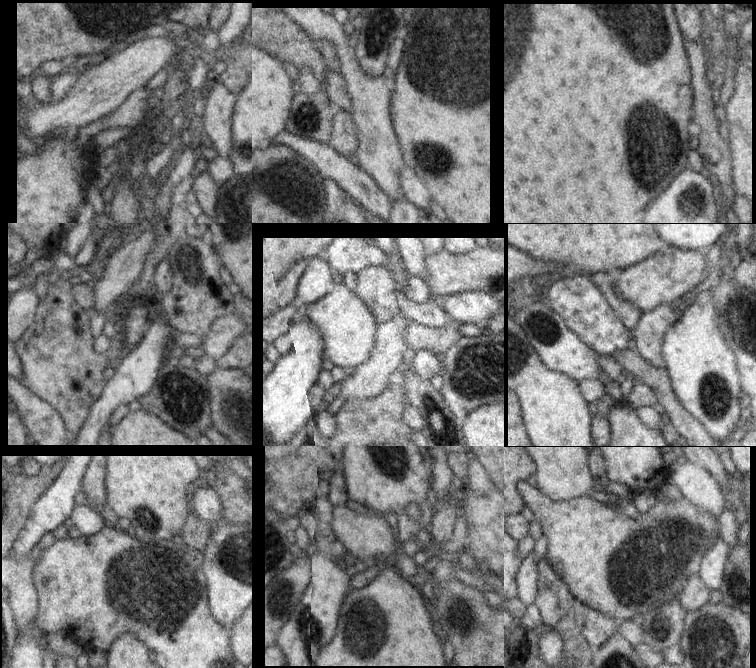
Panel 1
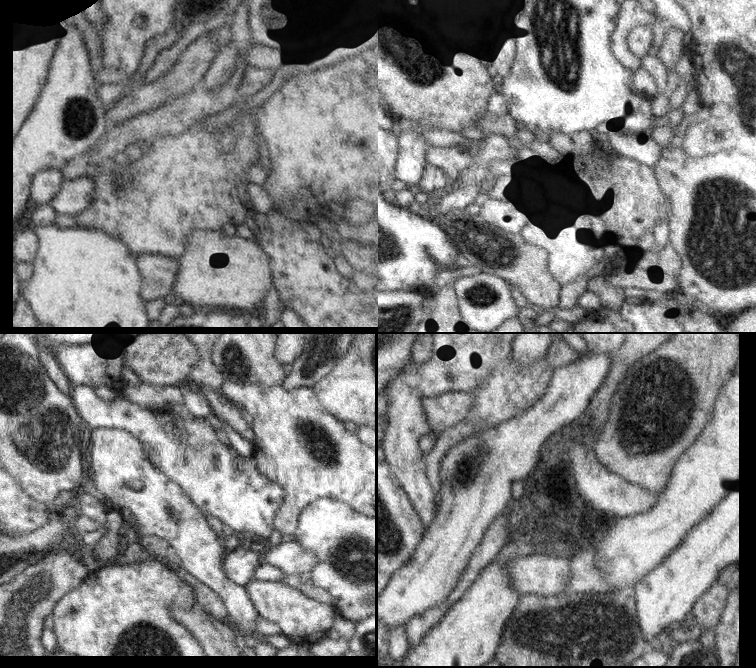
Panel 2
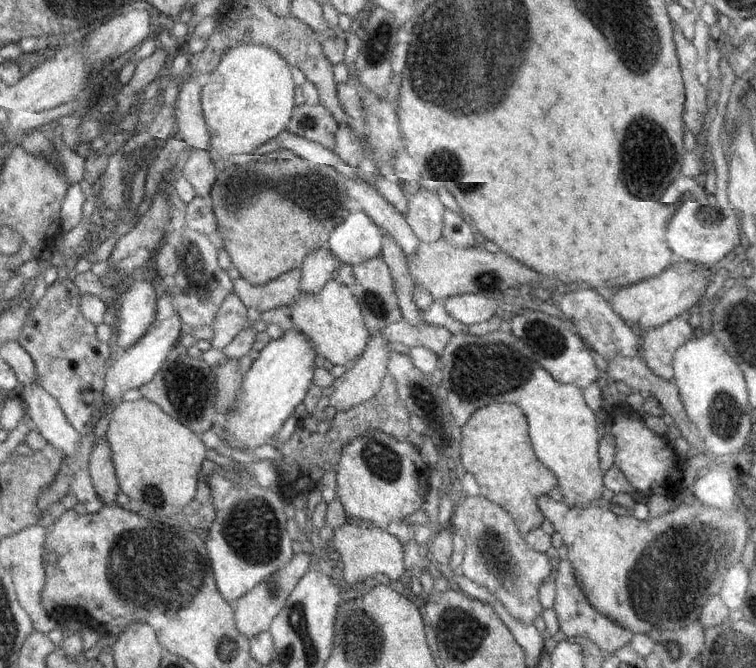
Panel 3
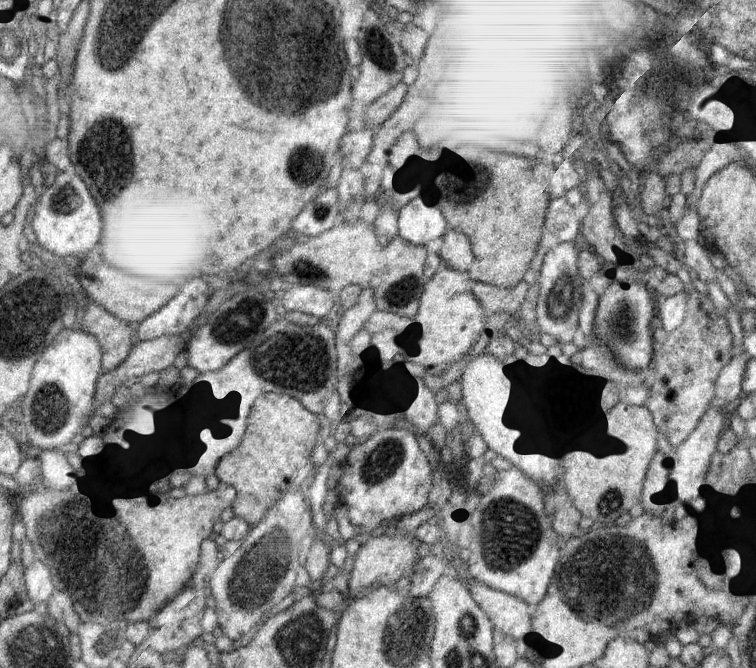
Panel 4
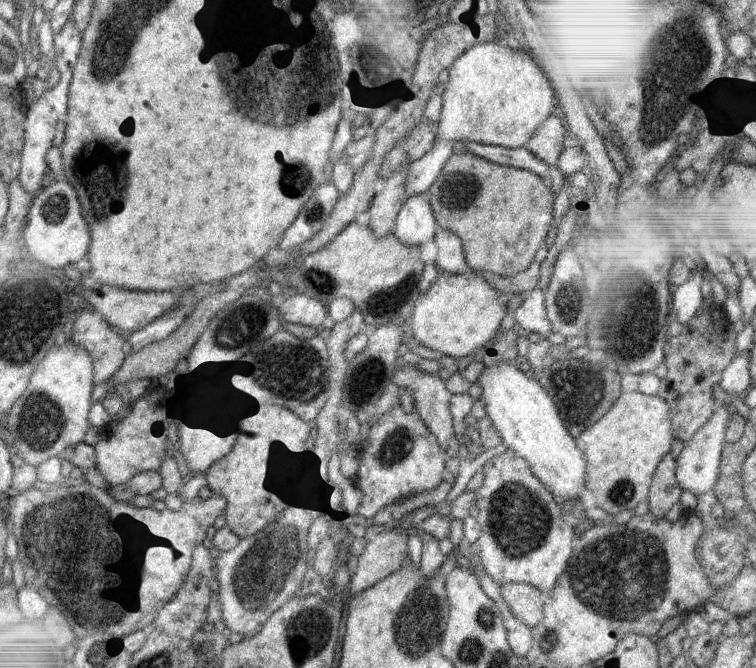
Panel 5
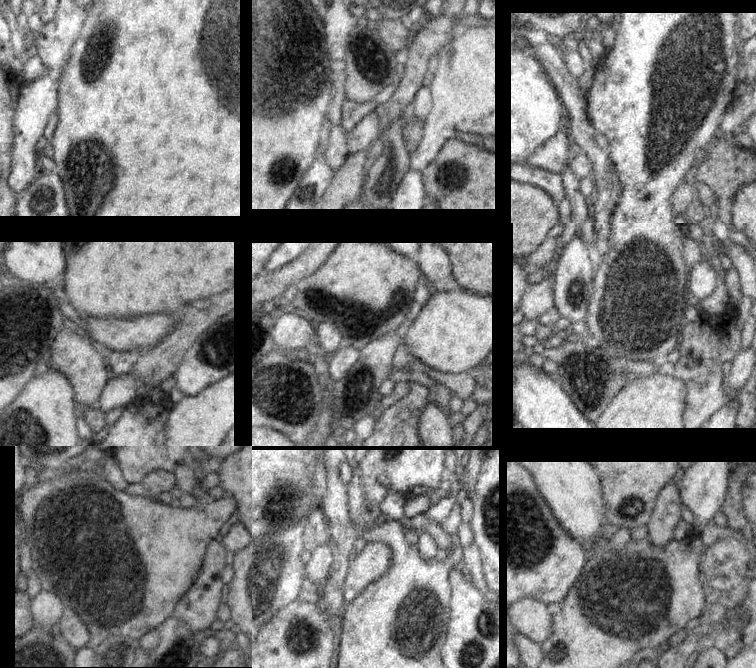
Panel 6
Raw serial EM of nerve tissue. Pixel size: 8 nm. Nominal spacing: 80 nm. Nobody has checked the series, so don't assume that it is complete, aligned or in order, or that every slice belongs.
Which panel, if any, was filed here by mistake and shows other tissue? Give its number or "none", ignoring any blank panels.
2

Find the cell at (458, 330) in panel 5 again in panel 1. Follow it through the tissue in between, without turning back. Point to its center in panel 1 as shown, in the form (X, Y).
(350, 329)

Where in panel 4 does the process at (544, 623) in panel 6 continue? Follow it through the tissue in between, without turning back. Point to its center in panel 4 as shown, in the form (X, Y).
(507, 614)

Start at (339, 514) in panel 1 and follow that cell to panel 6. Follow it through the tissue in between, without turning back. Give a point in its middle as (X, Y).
(373, 559)

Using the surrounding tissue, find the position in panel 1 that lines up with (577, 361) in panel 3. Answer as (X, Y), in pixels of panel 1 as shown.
(567, 347)

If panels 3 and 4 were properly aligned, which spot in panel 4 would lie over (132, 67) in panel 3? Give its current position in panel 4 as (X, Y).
(619, 60)

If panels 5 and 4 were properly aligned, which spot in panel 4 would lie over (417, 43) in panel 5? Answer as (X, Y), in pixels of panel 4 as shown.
(425, 34)

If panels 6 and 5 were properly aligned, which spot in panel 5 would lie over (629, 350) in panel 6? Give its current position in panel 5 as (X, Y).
(620, 368)

